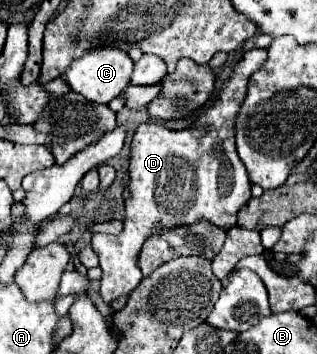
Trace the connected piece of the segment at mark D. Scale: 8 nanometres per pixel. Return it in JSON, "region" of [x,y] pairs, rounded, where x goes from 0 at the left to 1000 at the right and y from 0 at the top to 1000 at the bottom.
{"region":[[[801,136],[770,153],[732,220],[694,260],[669,305],[631,322],[625,345],[593,367],[530,367],[498,350],[442,350],[416,390],[410,429],[410,559],[397,565],[391,650],[372,667],[297,661],[290,701],[315,729],[322,814],[315,831],[334,859],[372,836],[410,831],[448,791],[429,751],[435,712],[454,678],[492,655],[492,638],[549,644],[568,633],[612,633],[612,621],[662,621],[719,650],[744,638],[751,593],[789,565],[789,514],[770,469],[744,469],[738,345],[776,277],[789,209],[839,169],[839,141]]]}

